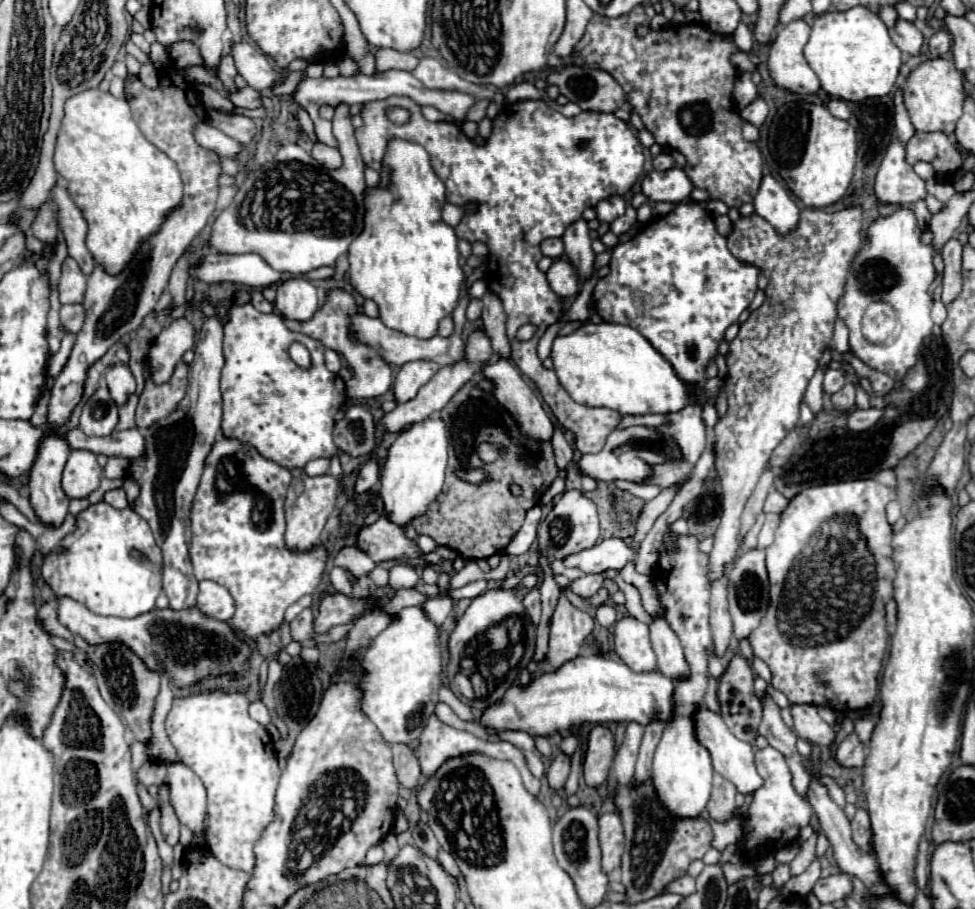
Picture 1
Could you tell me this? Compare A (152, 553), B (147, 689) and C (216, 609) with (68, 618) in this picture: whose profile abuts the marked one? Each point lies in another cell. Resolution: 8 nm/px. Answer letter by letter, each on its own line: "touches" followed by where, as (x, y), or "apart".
A: touches (102, 614)
B: touches (123, 646)
C: touches (209, 615)

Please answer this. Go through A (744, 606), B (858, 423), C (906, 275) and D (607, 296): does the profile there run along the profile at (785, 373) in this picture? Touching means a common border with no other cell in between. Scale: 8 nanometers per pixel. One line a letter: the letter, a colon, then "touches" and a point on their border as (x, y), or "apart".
A: touches (736, 557)
B: apart
C: touches (847, 277)
D: touches (738, 258)

